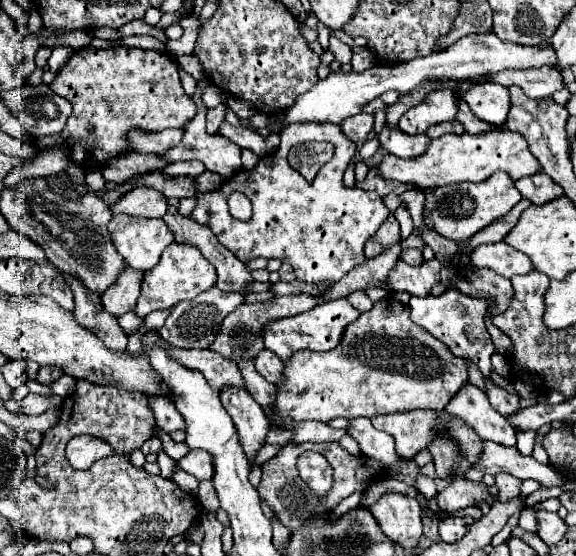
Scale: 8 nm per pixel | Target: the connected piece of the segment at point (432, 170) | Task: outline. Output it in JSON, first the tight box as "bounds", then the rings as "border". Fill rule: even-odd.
{"bounds":[379,125,541,189],"border":[[[505,125],[493,129],[493,133],[479,133],[477,137],[463,133],[463,135],[443,135],[431,141],[425,155],[417,159],[399,159],[393,155],[385,155],[383,163],[379,165],[381,177],[401,181],[401,183],[417,183],[419,189],[423,187],[439,187],[449,183],[479,183],[491,177],[495,171],[505,171],[513,181],[535,175],[541,171],[539,161],[529,151],[527,141],[521,133],[507,129]]]}

